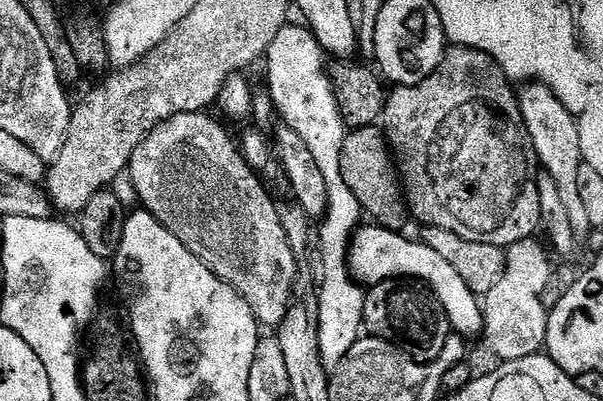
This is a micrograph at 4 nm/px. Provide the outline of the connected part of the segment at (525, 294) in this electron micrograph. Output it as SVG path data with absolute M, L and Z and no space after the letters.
M535 238L522 240L506 249L507 265L505 266L505 272L501 274L501 282L497 282L497 286L493 286L493 290L489 290L489 294L482 297L481 300L483 309L482 339L487 340L492 354L496 356L496 361L499 362L540 355L547 343L547 317L549 312L541 304L541 290L544 289L545 282L549 280L553 271L553 263L551 264L552 257L549 255L548 249L542 243L539 245L537 241L538 239Z

